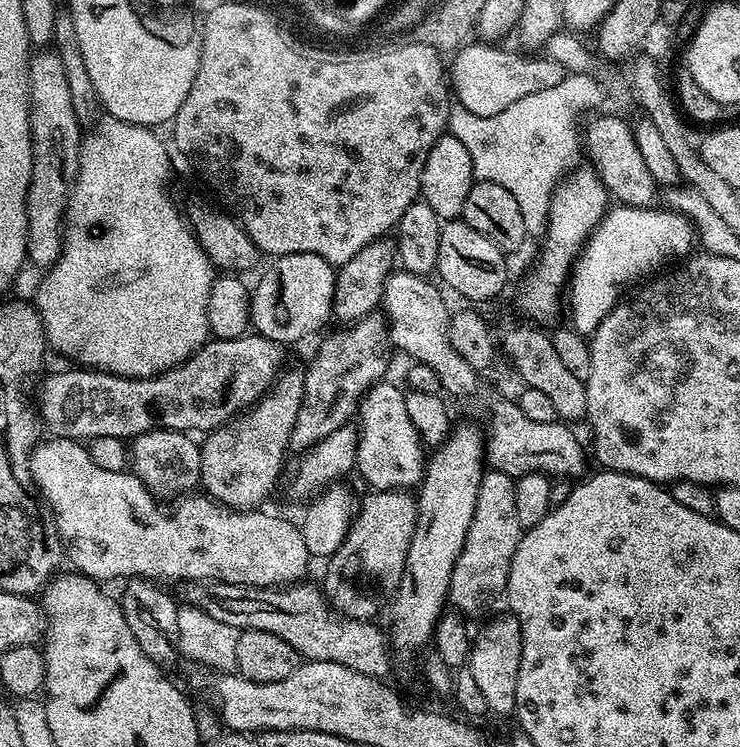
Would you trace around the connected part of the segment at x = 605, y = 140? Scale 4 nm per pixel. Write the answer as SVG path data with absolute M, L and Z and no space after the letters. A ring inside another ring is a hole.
M609 115L594 117L589 122L588 129L585 132L583 129L582 144L583 147L584 144L588 147L591 167L600 175L600 180L613 201L629 208L653 207L658 200L658 185L638 151L633 125L627 124L623 115Z

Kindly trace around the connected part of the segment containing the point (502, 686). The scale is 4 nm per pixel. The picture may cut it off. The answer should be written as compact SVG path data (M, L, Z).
M510 610L505 611L505 614L500 614L488 621L478 632L477 636L473 637L472 649L469 652L466 670L474 677L474 682L477 683L485 695L485 701L488 706L488 712L498 716L513 715L516 709L517 702L517 672L521 658L521 624L518 618Z

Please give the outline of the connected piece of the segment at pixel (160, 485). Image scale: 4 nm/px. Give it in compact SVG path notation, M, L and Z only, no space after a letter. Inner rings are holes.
M152 428L141 436L135 437L130 444L130 468L136 477L142 481L145 488L157 498L172 496L179 498L192 494L200 488L200 444L189 433L176 432L172 428Z

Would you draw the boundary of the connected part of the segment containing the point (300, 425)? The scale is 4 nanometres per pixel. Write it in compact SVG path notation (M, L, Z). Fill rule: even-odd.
M379 311L362 317L345 332L332 332L320 344L316 357L304 372L304 397L298 406L298 418L294 418L294 430L288 447L299 454L326 438L357 415L364 395L385 379L388 372L388 322Z

